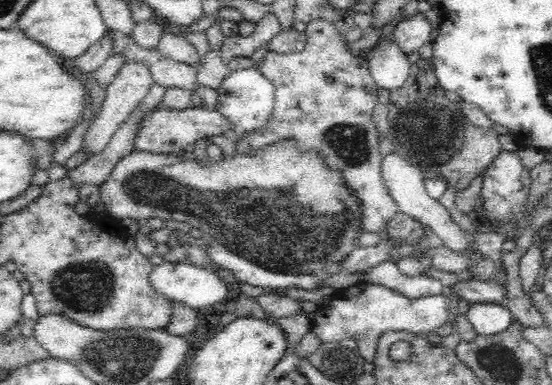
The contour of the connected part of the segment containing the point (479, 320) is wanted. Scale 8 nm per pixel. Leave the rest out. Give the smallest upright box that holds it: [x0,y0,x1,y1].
[466,303,513,336]

